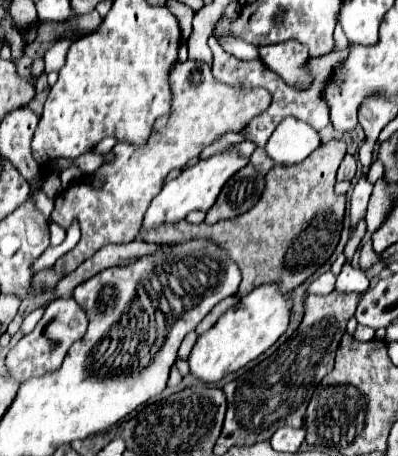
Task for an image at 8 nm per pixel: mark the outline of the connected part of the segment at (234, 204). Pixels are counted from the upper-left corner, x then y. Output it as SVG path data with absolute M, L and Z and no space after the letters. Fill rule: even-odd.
M245 165L223 185L215 205L207 211L205 223L213 225L221 219L231 219L247 213L259 201L263 187L263 175L259 175L251 165Z

